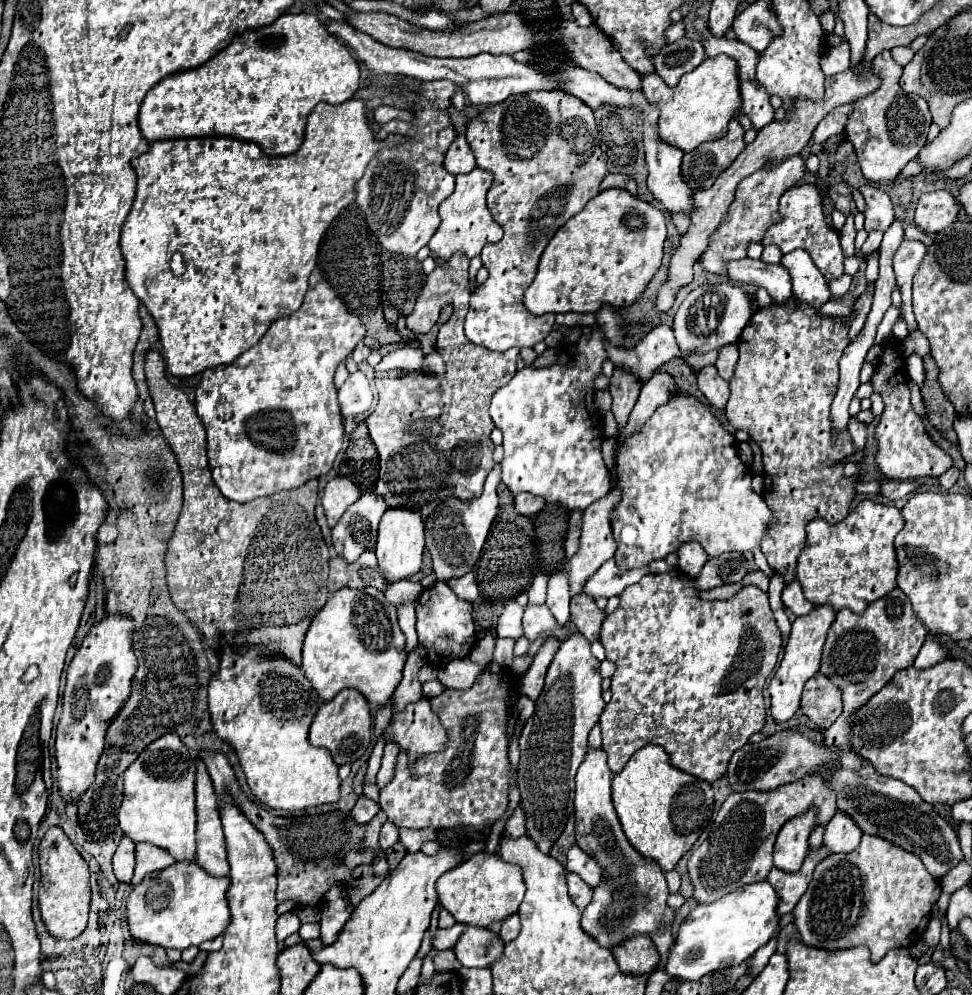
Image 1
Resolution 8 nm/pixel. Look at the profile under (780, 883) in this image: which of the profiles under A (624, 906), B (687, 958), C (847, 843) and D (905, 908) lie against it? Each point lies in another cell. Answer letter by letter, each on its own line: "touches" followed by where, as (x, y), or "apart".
A: apart
B: touches (777, 894)
C: touches (827, 848)
D: touches (809, 881)

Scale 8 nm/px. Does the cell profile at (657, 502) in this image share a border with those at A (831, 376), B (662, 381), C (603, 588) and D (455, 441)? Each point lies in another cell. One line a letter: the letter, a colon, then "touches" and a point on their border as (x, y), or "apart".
A: touches (766, 534)
B: touches (643, 423)
C: touches (626, 570)
D: apart

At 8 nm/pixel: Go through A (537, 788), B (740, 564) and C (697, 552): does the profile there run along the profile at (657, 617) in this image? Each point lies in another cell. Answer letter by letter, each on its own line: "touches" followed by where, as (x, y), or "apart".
A: touches (603, 647)
B: touches (696, 584)
C: touches (686, 573)

